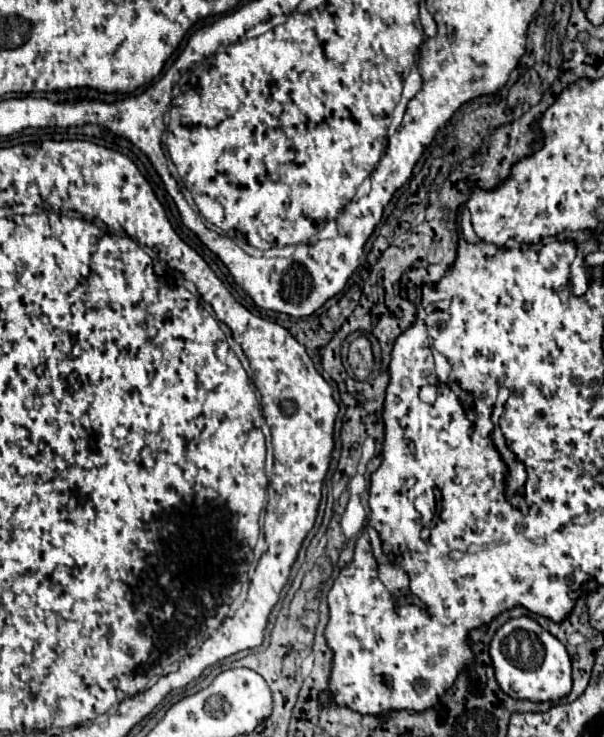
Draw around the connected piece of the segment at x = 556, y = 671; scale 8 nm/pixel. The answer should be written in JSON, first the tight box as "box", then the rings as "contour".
{"box":[491,617,571,701],"contour":[[[531,617],[509,619],[491,639],[491,663],[499,687],[513,699],[559,701],[571,691],[571,659],[565,645]]]}

